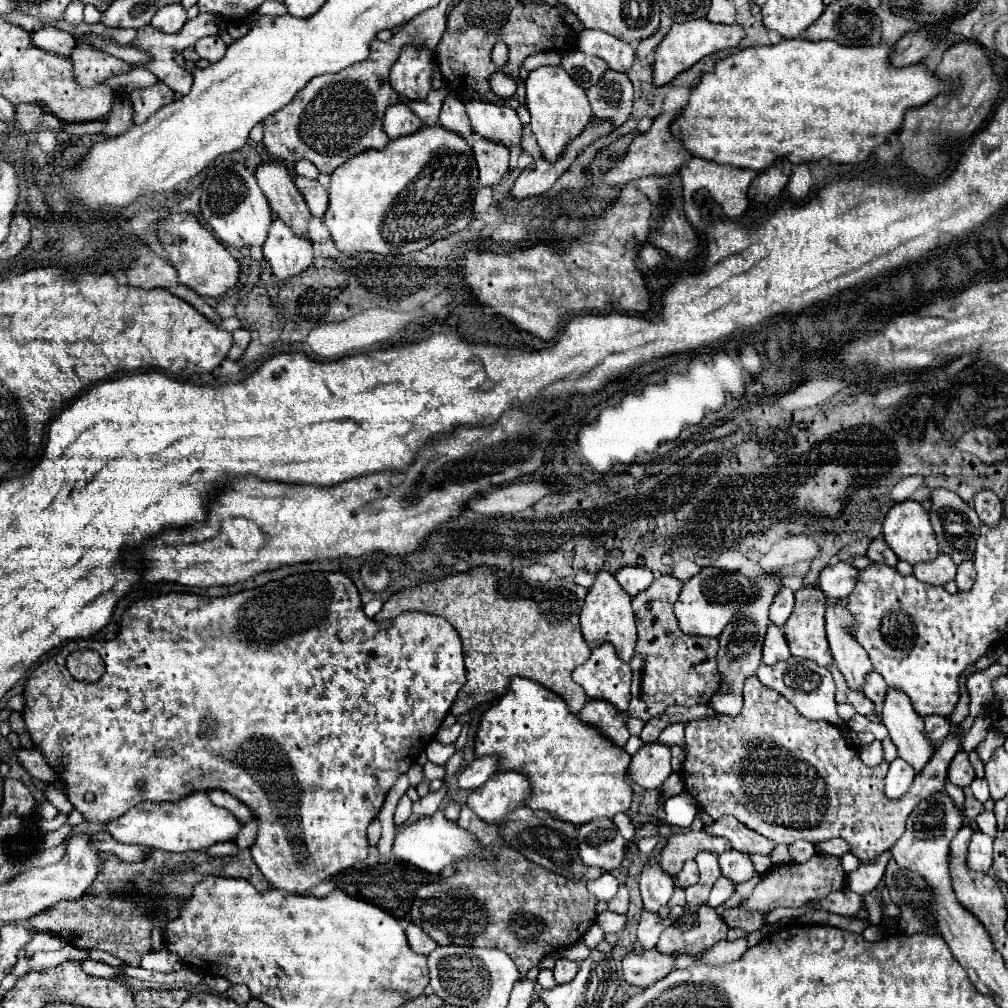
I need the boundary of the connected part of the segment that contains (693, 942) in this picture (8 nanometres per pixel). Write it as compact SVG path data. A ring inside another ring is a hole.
M700 906L696 910L698 926L684 928L684 926L670 926L666 932L660 934L660 940L656 944L658 952L664 954L690 954L700 956L708 948L712 948L716 942L726 940L728 926L726 922L716 914L710 906Z

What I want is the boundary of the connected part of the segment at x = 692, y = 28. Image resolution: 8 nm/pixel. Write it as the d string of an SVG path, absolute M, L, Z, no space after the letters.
M706 18L692 20L686 24L672 24L670 32L658 44L656 54L654 54L654 64L652 64L654 86L668 84L672 78L676 78L680 72L692 68L698 60L702 60L708 54L714 54L714 52L726 50L726 48L736 48L740 40L742 40L742 30L738 28L738 24L732 24L732 26L714 24Z

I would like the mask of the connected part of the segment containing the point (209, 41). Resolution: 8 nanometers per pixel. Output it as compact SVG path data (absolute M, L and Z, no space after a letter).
M206 36L206 38L198 40L198 44L194 48L196 48L198 56L206 58L208 62L218 62L226 54L226 42L220 36Z

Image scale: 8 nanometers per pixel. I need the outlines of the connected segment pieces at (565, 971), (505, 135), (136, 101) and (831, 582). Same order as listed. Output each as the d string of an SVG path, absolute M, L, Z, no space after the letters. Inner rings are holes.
M558 958L556 960L556 966L554 966L554 978L558 984L566 984L570 982L578 972L578 964L576 962L570 962L566 958Z
M474 94L470 100L464 100L464 106L476 134L506 148L520 146L522 122L512 108L504 104L484 102L478 98L478 94Z
M156 82L148 88L133 91L129 94L129 100L133 104L132 120L134 124L140 125L146 122L158 108L170 104L174 100L174 92L166 84Z
M838 562L836 566L828 566L820 572L818 590L822 590L826 598L844 600L854 590L854 576L858 576L856 568L848 562Z

